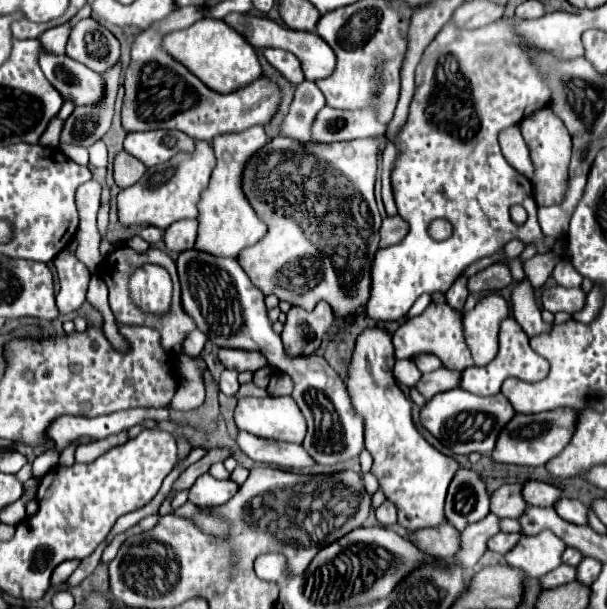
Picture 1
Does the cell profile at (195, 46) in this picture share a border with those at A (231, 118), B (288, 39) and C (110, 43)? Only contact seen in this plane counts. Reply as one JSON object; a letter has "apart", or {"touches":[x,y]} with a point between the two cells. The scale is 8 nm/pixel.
{"A":{"touches":[198,77]},"B":{"touches":[239,33]},"C":"apart"}

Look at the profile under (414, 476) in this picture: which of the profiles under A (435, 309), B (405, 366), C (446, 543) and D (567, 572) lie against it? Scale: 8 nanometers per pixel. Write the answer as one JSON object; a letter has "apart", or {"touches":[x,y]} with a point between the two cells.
{"A":{"touches":[393,348]},"B":{"touches":[392,375]},"C":{"touches":[426,527]},"D":"apart"}

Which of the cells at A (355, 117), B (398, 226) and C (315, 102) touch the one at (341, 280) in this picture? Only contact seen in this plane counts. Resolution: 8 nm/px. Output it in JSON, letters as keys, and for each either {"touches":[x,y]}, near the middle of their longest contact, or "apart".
{"A":{"touches":[345,140]},"B":{"touches":[379,234]},"C":{"touches":[294,139]}}

